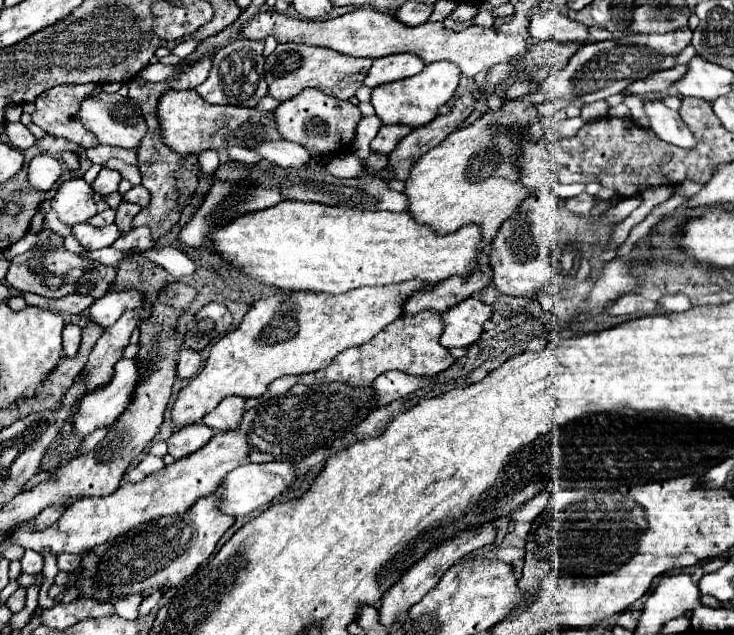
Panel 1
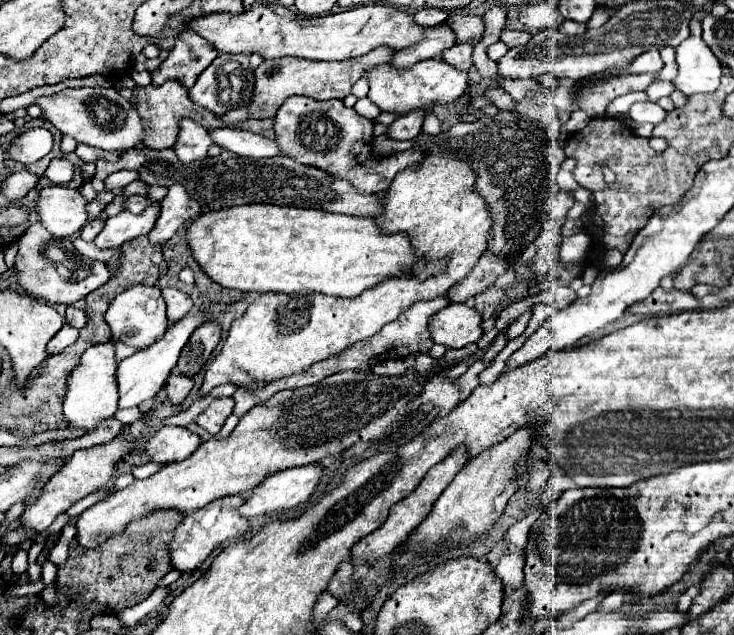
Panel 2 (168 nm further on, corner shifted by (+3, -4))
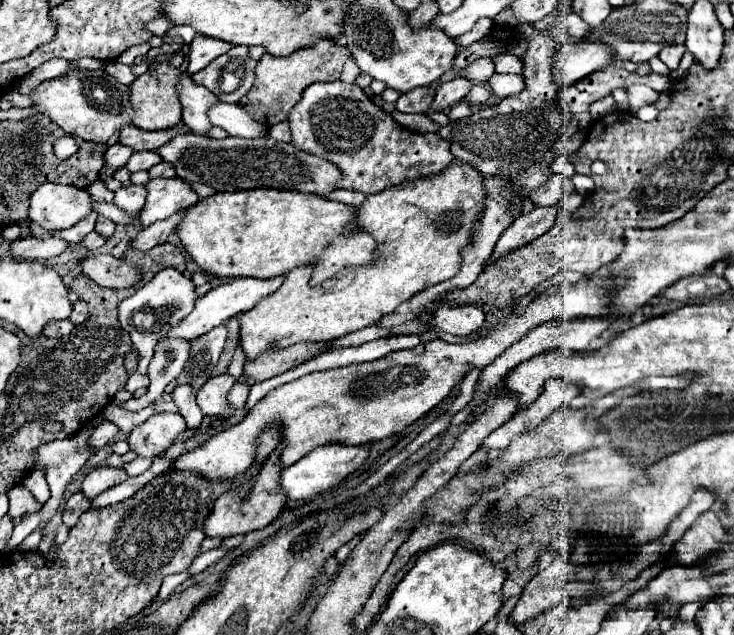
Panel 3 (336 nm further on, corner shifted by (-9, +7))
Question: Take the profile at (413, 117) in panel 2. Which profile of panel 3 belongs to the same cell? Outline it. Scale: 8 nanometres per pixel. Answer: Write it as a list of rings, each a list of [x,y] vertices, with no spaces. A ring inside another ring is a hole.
[[[456,78],[456,80],[452,80],[452,82],[442,84],[442,86],[438,88],[438,92],[436,92],[432,104],[430,104],[430,106],[432,106],[430,112],[434,112],[434,110],[444,112],[444,110],[452,108],[456,102],[460,102],[460,100],[470,92],[470,88],[472,88],[472,82],[466,80],[466,78]]]

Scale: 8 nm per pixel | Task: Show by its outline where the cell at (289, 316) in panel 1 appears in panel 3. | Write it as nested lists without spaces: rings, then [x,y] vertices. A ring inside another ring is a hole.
[[[460,160],[448,164],[448,168],[436,176],[400,182],[400,186],[396,184],[378,194],[370,194],[358,210],[356,224],[362,226],[366,232],[372,232],[378,244],[378,258],[386,260],[378,260],[376,264],[366,268],[344,268],[336,278],[330,278],[318,286],[308,284],[312,274],[310,266],[294,268],[292,272],[288,272],[282,286],[274,294],[260,300],[240,318],[240,344],[246,358],[256,360],[260,354],[272,352],[274,348],[282,350],[298,342],[330,342],[354,330],[362,330],[376,324],[382,316],[392,314],[416,292],[452,278],[456,272],[460,272],[460,252],[472,242],[476,220],[480,220],[484,204],[486,188],[480,172],[476,172],[472,164],[464,164]]]

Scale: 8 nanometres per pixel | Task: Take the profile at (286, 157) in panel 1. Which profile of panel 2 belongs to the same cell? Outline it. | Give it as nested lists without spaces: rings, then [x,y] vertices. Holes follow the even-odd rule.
[[[218,127],[218,129],[208,129],[210,139],[226,149],[232,151],[240,157],[252,157],[252,159],[262,159],[262,157],[276,157],[280,155],[280,149],[274,141],[250,133],[250,131],[242,131],[242,129],[230,129],[230,127]]]

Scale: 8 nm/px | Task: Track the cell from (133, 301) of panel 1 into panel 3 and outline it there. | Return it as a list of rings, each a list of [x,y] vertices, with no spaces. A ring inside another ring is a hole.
[[[164,268],[160,270],[150,282],[146,282],[142,288],[138,288],[132,296],[124,298],[118,304],[118,312],[120,312],[120,324],[122,328],[130,334],[136,350],[140,352],[140,362],[138,362],[138,370],[142,374],[147,374],[148,364],[154,356],[154,346],[156,340],[162,338],[174,324],[178,324],[186,314],[192,312],[194,308],[194,300],[196,300],[196,292],[194,292],[194,282],[188,280],[184,274],[180,274],[174,268]],[[138,312],[146,312],[150,316],[150,324],[142,324],[142,328],[136,326],[134,318]]]

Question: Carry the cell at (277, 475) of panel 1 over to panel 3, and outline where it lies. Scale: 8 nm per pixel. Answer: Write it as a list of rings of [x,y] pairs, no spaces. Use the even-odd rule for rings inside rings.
[[[326,444],[320,448],[314,448],[304,456],[304,460],[298,460],[296,464],[282,470],[280,488],[286,494],[288,500],[310,500],[312,496],[326,492],[328,488],[342,482],[348,474],[352,474],[364,460],[368,458],[368,446],[344,446],[344,444]]]

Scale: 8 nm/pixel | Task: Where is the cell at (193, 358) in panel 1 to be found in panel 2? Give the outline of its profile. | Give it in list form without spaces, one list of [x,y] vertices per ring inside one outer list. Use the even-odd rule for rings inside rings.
[[[170,375],[166,381],[166,397],[174,407],[182,407],[184,399],[188,397],[190,389],[194,387],[194,381],[184,375]]]

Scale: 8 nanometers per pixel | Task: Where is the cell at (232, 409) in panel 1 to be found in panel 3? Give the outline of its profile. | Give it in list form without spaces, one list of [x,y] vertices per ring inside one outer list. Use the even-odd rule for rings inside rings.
[[[220,374],[210,378],[198,392],[198,404],[204,414],[230,418],[234,414],[234,406],[228,402],[228,392],[236,384],[236,378],[230,374]]]

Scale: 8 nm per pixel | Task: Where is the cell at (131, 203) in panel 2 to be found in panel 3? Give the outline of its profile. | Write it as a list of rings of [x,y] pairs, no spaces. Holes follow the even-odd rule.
[[[122,186],[114,194],[114,204],[126,210],[130,216],[138,216],[146,202],[146,186]]]

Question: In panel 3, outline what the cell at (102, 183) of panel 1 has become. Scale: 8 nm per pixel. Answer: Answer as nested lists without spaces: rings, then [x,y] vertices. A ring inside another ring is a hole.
[[[134,152],[126,164],[128,172],[140,172],[140,170],[150,170],[152,166],[156,166],[160,162],[160,156],[154,152]]]

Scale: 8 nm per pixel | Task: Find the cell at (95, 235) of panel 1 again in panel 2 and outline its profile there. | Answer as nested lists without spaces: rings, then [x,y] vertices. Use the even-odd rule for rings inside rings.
[[[152,201],[140,215],[134,215],[130,211],[120,211],[114,217],[106,219],[104,229],[100,231],[100,237],[96,239],[98,247],[122,247],[124,243],[148,235],[160,217],[160,203]]]

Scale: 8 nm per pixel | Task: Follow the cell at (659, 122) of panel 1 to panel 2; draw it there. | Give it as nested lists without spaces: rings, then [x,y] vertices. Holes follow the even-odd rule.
[[[634,103],[630,107],[628,115],[636,123],[652,123],[652,125],[658,125],[666,117],[666,111],[660,105],[656,105],[656,103]]]

